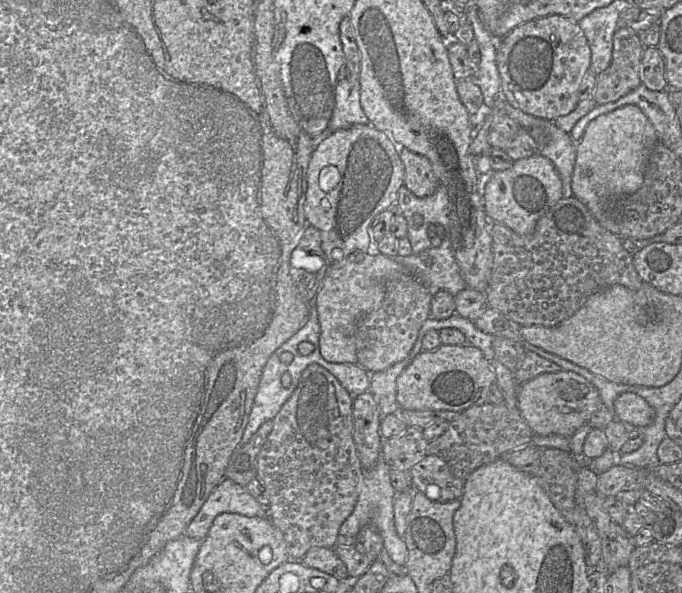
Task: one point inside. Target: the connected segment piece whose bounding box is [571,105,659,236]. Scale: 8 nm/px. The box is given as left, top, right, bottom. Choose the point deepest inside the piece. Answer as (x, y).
(612, 156)

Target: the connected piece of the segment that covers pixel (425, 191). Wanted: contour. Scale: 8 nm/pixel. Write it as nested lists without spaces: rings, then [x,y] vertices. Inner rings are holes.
[[[399,148],[399,157],[404,167],[404,186],[419,198],[432,195],[439,181],[430,161],[406,148]]]

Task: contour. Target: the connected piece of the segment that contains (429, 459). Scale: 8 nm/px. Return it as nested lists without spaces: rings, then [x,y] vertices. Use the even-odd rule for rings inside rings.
[[[426,455],[420,462],[413,466],[411,469],[413,487],[425,494],[429,485],[436,485],[441,490],[448,489],[453,493],[454,500],[460,500],[464,492],[464,482],[457,479],[451,472],[447,463],[434,455]]]

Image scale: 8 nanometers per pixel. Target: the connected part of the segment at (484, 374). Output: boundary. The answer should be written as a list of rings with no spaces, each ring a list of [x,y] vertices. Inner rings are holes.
[[[442,344],[435,350],[420,352],[412,363],[402,371],[396,380],[396,399],[400,409],[462,412],[470,407],[486,403],[489,390],[495,383],[496,374],[490,365],[490,361],[480,349],[471,344]]]

